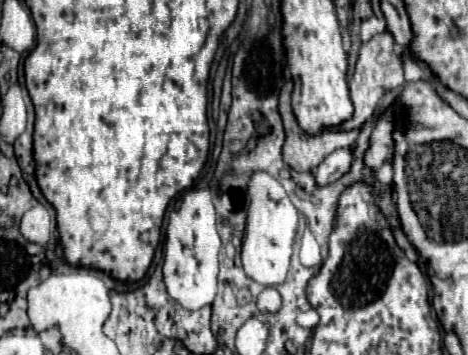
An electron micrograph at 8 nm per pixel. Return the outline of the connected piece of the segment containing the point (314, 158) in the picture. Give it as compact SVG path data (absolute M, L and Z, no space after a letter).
M285 82L283 90L281 90L281 98L279 98L279 112L281 112L283 124L285 124L285 134L287 134L285 144L283 144L283 160L297 172L311 172L333 150L343 148L343 146L353 146L361 130L357 128L357 130L349 130L349 132L309 136L307 132L301 130L301 126L297 124L297 118L293 116L291 90L293 90L293 86L289 82Z

